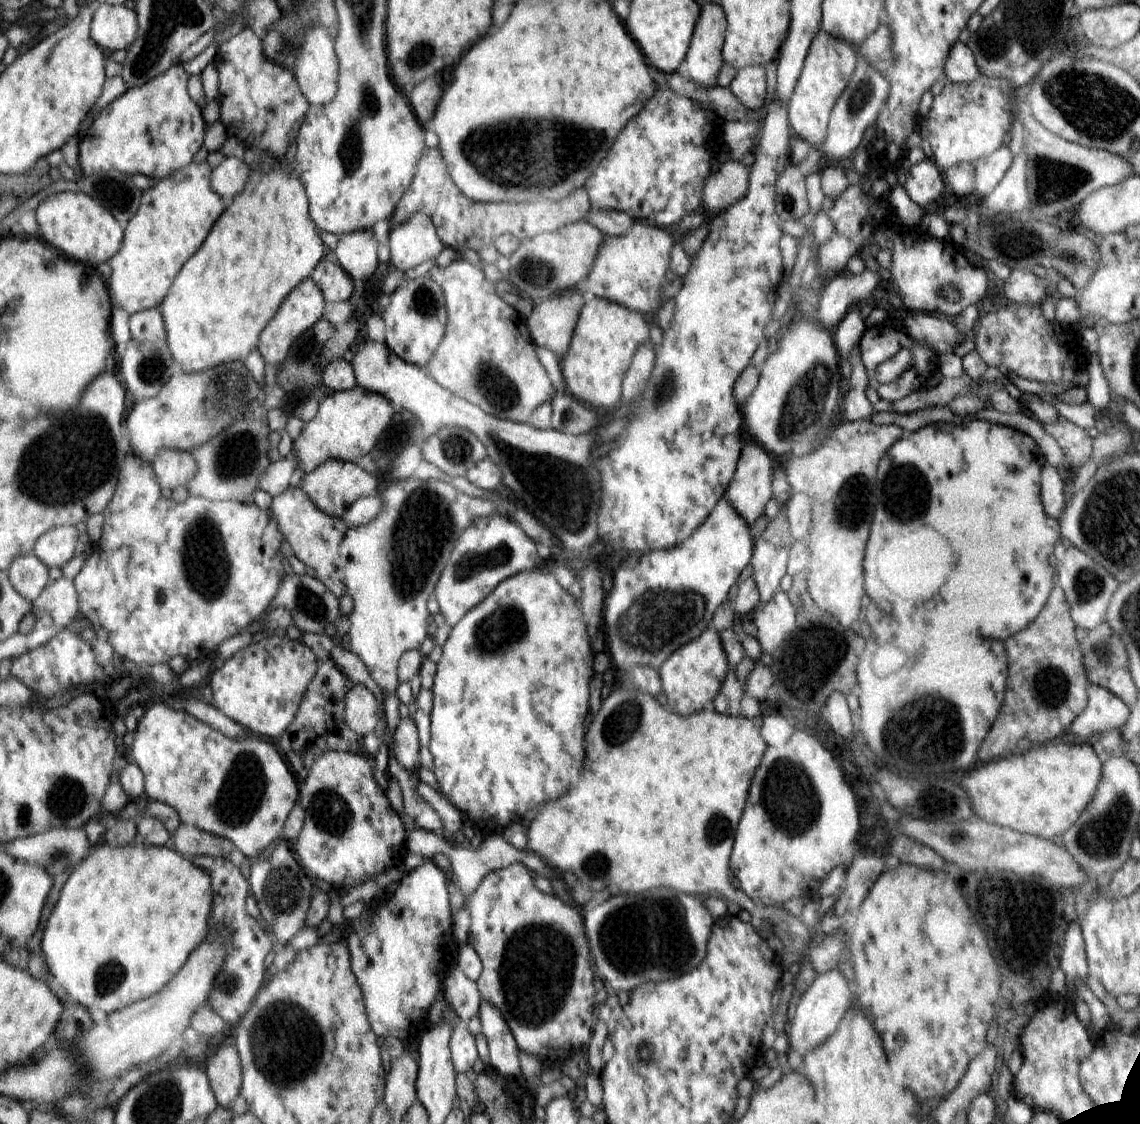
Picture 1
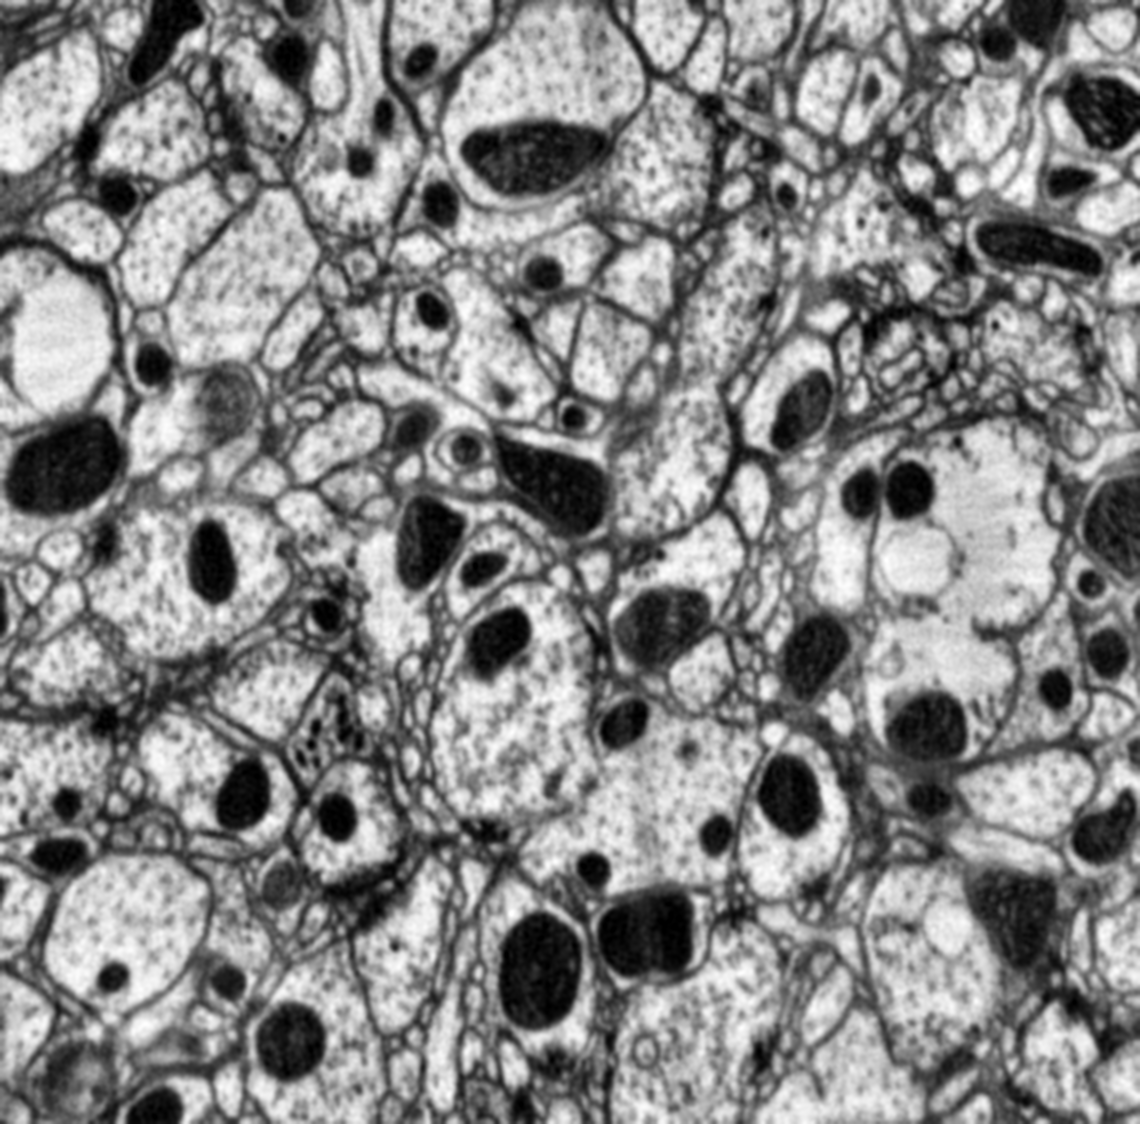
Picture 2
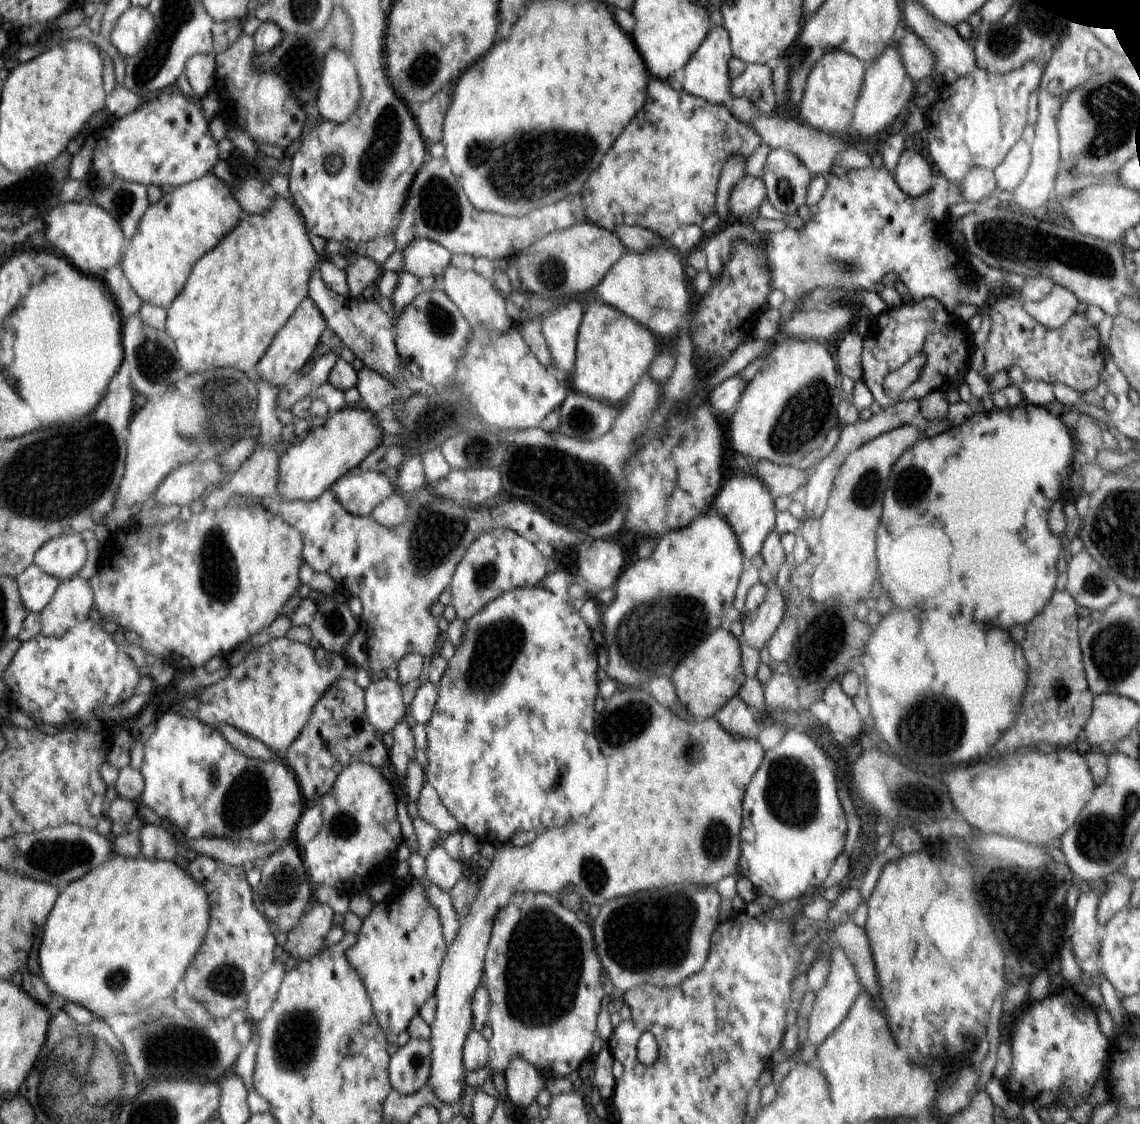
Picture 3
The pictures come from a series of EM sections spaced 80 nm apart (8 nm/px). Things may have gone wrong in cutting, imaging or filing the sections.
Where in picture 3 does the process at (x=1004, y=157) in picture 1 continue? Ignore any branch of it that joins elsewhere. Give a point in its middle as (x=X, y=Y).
(x=1008, y=175)

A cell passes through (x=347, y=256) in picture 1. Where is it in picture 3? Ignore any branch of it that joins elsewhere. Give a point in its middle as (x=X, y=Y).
(x=362, y=272)

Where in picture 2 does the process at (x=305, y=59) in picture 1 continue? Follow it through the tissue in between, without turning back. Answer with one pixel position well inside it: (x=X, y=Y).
(x=328, y=87)

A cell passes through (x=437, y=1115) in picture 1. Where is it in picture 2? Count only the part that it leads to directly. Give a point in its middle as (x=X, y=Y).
(x=442, y=1076)

